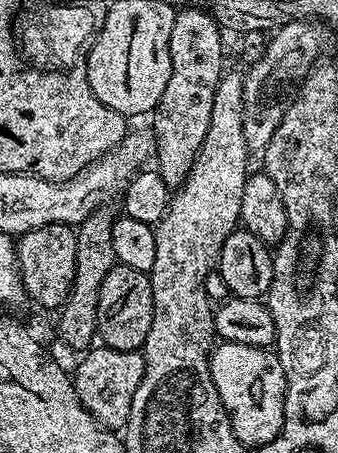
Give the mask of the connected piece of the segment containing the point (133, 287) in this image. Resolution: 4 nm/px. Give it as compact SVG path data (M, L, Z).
M115 265L100 285L100 297L96 305L98 318L97 338L112 349L136 351L146 344L148 329L152 329L152 285L149 274L140 269Z

